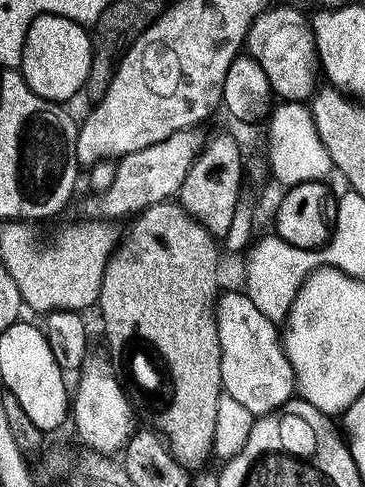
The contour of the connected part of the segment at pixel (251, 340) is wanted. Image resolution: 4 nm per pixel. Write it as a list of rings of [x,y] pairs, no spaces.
[[[224,290],[218,296],[216,305],[222,390],[224,394],[235,398],[254,417],[274,414],[294,396],[294,371],[287,360],[278,326],[263,317],[249,295],[237,291]]]

